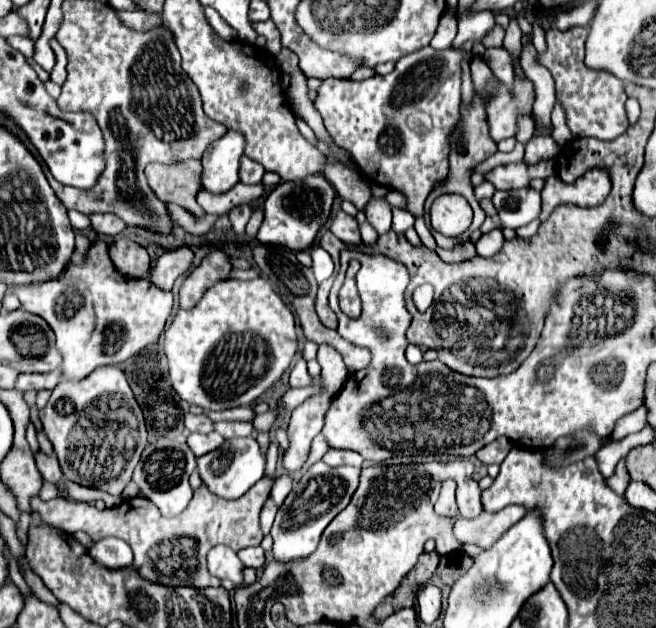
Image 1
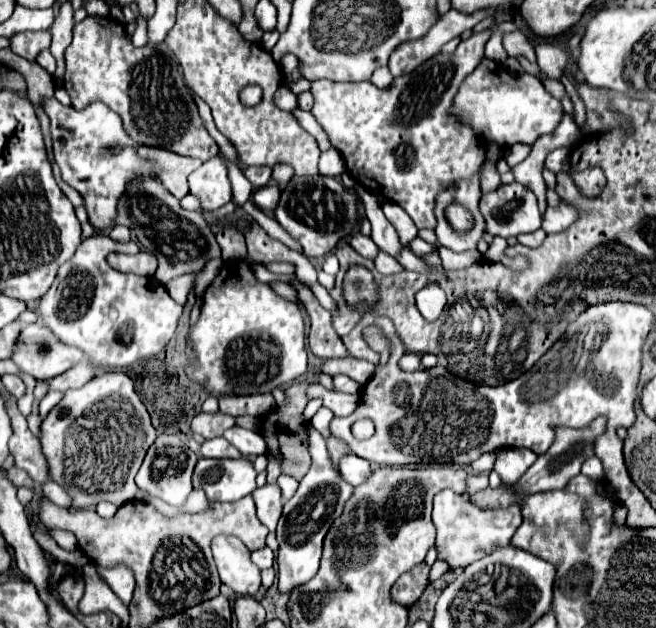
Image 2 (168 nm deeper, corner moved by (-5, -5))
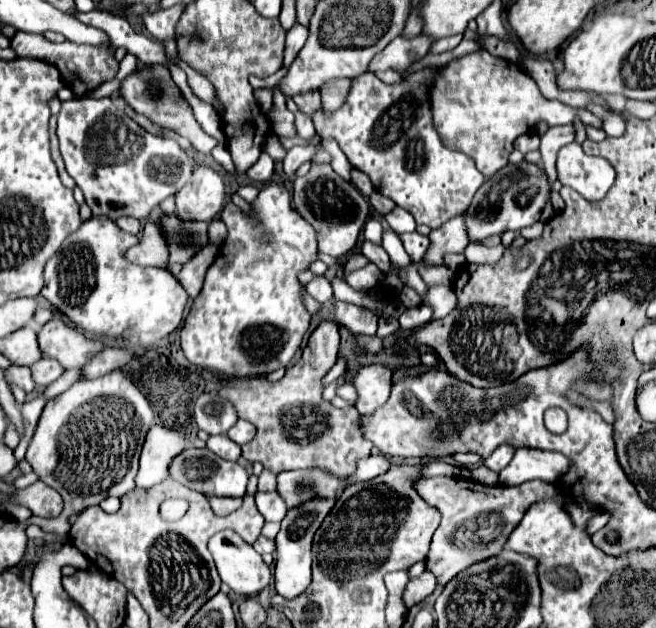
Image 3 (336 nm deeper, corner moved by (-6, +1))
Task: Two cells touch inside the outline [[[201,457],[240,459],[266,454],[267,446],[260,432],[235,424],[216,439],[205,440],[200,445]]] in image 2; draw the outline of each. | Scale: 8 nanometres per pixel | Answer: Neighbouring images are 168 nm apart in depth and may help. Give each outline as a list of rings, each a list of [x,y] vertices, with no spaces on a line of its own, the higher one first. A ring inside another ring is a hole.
[[[235,424],[222,435],[233,447],[241,452],[244,458],[266,454],[267,446],[260,432],[251,431]]]
[[[222,436],[205,440],[200,446],[201,457],[219,459],[240,459],[243,457],[241,452]]]

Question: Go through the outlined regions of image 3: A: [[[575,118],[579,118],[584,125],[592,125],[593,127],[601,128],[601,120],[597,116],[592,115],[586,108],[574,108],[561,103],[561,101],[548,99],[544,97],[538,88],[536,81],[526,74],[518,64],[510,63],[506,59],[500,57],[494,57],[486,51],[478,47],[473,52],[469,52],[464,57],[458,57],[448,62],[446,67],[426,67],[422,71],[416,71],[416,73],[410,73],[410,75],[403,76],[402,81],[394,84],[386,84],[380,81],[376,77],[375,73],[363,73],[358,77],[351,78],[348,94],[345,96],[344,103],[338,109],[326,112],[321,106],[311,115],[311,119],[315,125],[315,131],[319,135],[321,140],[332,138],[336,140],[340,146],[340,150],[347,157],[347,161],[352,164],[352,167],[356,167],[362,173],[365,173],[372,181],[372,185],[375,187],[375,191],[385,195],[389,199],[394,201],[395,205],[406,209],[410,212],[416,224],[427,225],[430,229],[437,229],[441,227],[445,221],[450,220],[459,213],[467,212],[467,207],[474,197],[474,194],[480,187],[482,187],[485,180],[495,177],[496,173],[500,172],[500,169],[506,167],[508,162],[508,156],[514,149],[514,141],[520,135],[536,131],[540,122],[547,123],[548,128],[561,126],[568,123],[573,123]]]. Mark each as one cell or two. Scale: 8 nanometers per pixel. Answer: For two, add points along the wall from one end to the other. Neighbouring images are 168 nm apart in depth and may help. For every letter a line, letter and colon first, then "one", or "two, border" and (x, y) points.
A: two, border (443, 68), (430, 89), (435, 130), (446, 146), (467, 154), (485, 179)

